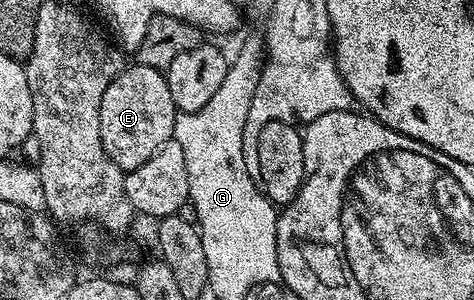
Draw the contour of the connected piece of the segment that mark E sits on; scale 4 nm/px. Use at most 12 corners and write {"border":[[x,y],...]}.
{"border":[[129,65],[102,92],[104,154],[125,172],[173,141],[167,77]]}

